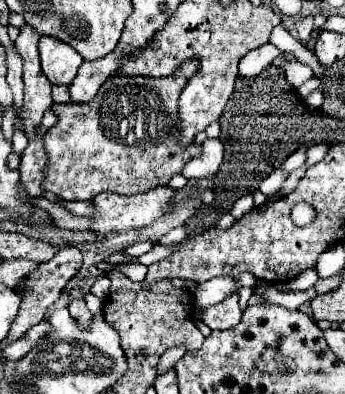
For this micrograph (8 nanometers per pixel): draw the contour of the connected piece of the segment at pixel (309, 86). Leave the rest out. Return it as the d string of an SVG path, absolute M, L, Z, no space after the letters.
M312 77L309 80L307 80L305 83L303 83L301 86L296 88L296 92L299 95L301 99L306 98L311 92L313 92L315 89L319 88L320 86L320 79L316 77Z

